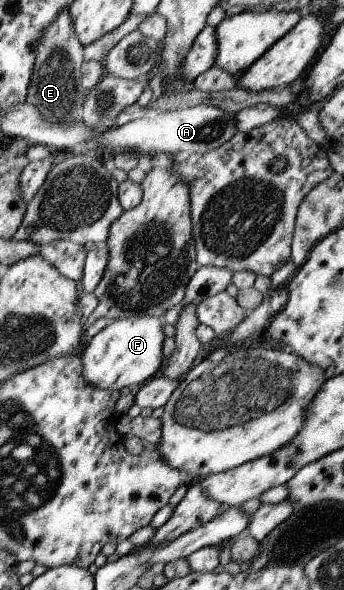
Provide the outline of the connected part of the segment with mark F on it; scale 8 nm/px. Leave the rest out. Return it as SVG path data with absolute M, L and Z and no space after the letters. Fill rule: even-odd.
M130 316L111 320L96 335L83 342L78 356L82 377L101 390L119 391L128 385L141 385L164 366L162 357L163 319L161 317Z

